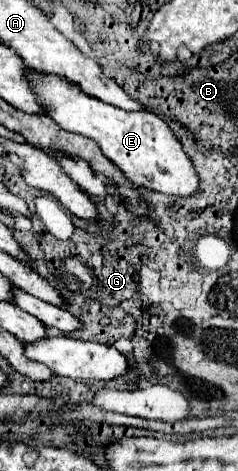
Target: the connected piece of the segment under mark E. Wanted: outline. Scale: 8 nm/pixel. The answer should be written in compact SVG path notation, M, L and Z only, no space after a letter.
M28 69L28 85L40 99L50 119L54 119L64 131L80 133L94 139L102 153L136 185L154 189L168 195L192 195L198 189L198 175L190 163L190 157L182 151L180 141L170 127L150 111L124 111L112 107L102 99L92 99L76 87L76 83L64 83L60 75L44 75L44 71Z

